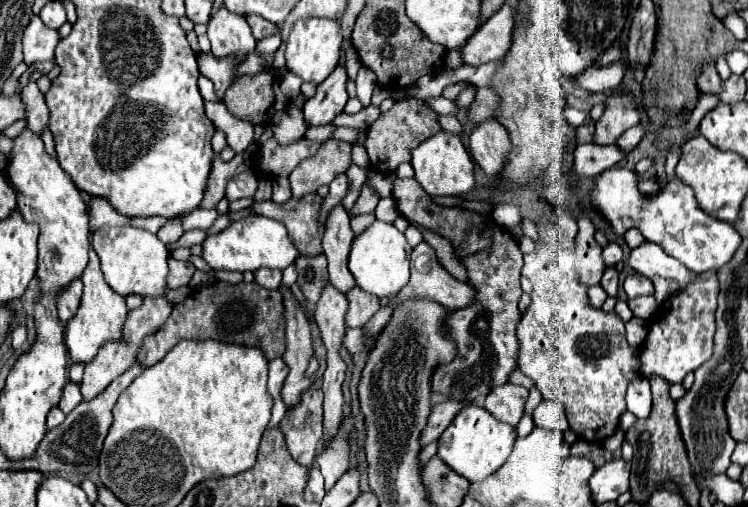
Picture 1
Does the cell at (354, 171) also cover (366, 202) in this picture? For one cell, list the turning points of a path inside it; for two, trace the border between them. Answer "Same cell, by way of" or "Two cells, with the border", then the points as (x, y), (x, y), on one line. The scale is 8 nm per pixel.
Two cells, with the border (348, 211), (355, 206), (355, 202), (357, 202), (357, 198), (359, 198), (359, 194), (367, 181)

